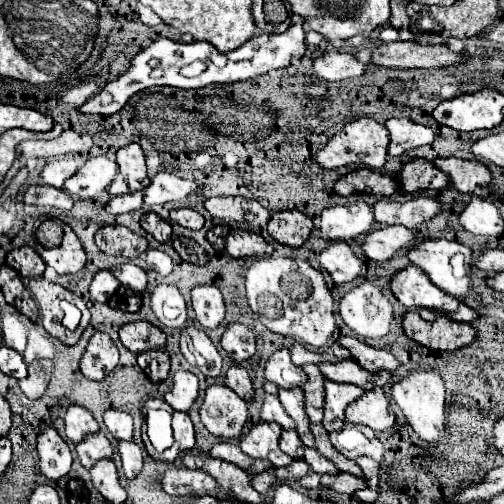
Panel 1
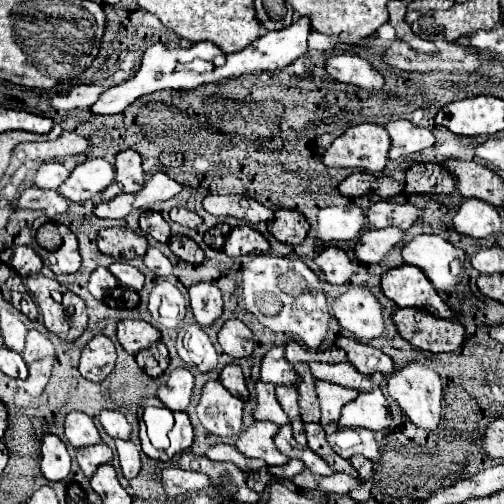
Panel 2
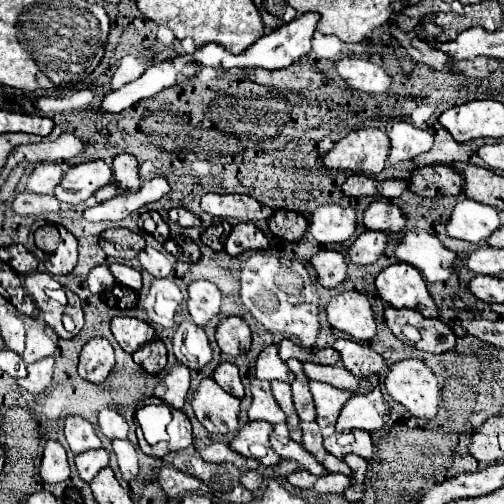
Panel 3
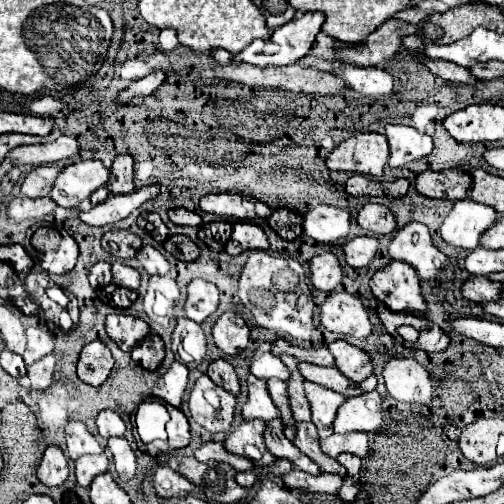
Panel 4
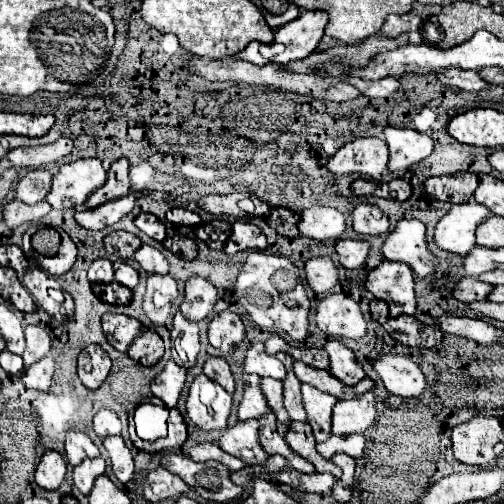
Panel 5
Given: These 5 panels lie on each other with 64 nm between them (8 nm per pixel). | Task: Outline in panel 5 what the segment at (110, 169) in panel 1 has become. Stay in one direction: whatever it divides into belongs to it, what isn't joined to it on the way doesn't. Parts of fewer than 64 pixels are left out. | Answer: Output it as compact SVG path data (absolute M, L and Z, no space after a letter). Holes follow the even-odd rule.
M82 158L70 164L62 164L52 176L52 190L46 202L56 208L82 206L88 196L98 190L106 180L106 170L98 158Z

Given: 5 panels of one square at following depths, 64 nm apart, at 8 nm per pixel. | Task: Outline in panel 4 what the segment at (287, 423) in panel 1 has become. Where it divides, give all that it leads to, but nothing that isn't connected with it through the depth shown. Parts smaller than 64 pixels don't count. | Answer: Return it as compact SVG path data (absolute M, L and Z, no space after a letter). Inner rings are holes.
M248 376L248 400L242 406L242 418L244 420L258 418L258 420L268 422L268 420L280 416L276 412L276 406L272 404L264 384L266 384L266 380L256 378L256 376Z

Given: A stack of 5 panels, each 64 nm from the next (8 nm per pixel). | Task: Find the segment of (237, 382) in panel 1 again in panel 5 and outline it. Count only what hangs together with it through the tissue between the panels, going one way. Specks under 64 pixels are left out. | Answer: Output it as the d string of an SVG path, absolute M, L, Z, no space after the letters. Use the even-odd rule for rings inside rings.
M206 358L204 362L204 374L214 380L216 384L220 384L226 392L234 392L234 378L232 378L232 372L226 364L226 360L222 358Z

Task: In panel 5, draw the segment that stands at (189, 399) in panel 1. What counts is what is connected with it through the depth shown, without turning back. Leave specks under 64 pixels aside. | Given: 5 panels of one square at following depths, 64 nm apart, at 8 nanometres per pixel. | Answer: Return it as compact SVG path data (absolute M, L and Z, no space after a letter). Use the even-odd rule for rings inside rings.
M168 360L164 370L154 378L150 384L150 390L156 398L160 398L168 408L174 408L178 402L178 396L182 392L186 380L186 370L180 368L174 360Z

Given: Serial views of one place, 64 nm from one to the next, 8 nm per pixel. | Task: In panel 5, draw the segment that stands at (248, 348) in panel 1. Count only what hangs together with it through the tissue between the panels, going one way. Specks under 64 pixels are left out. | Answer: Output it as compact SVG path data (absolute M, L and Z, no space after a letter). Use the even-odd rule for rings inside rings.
M220 312L212 318L208 326L208 342L220 352L234 352L244 340L244 324L234 312Z

